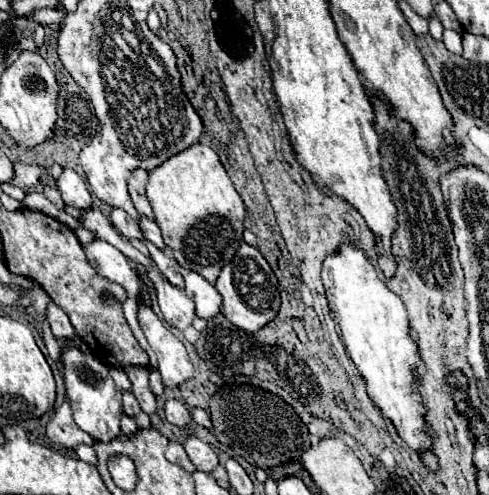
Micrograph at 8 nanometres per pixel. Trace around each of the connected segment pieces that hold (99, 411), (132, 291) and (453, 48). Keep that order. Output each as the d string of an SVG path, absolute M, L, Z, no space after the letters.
M69 344L61 348L61 364L63 364L63 378L65 378L65 388L67 388L67 398L71 402L73 418L75 424L85 430L95 442L105 442L109 444L121 434L119 428L119 418L123 414L121 408L121 392L111 380L107 366L101 364L97 356L83 354L77 346Z
M95 240L87 246L83 246L85 254L87 254L87 260L89 264L97 270L99 276L111 280L111 282L117 282L121 284L125 290L127 290L127 304L125 304L125 318L135 334L135 338L139 340L139 344L143 346L143 350L147 352L150 359L150 366L154 370L158 370L157 357L149 346L141 328L139 328L139 322L137 322L137 294L141 290L141 278L137 274L137 270L129 264L129 260L111 244L103 242L103 240Z
M445 30L445 32L443 32L443 44L445 44L445 48L447 48L449 52L453 52L453 54L457 54L457 56L463 54L463 38L461 38L459 32L455 32L455 30Z

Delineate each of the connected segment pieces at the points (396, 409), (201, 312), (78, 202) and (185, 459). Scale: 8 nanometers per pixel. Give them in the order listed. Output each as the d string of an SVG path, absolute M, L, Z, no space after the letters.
M343 244L337 254L327 256L321 278L327 288L329 308L339 318L347 352L365 378L367 392L375 406L383 412L383 418L389 418L395 424L407 446L419 450L429 468L437 468L437 458L427 450L431 438L423 432L425 408L415 386L415 372L423 374L423 364L403 302L377 278L377 272L363 250L353 244Z
M183 272L185 276L185 292L195 300L199 318L213 318L221 312L221 296L219 292L197 272Z
M63 168L61 176L57 180L57 190L67 206L75 206L75 208L91 206L91 194L87 190L85 180L71 168Z
M169 442L165 456L167 456L167 460L169 460L171 464L175 464L175 466L183 468L183 470L185 470L185 472L189 472L189 474L193 474L193 472L197 470L197 468L195 468L195 464L189 460L189 456L187 456L185 448L183 448L179 442Z

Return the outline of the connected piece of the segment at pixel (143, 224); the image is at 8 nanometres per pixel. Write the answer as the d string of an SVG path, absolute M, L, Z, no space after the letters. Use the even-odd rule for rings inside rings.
M141 216L141 218L139 218L139 228L141 228L143 236L145 236L149 242L153 242L157 248L165 250L165 244L163 244L163 238L161 238L161 230L159 230L159 226L157 226L153 220L149 220L147 216Z

